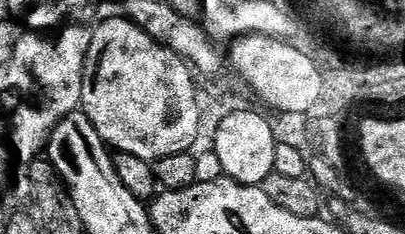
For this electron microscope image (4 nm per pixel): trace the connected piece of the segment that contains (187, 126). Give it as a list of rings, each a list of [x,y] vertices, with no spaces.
[[[119,16],[112,17],[109,21],[101,20],[92,29],[90,51],[86,55],[82,79],[82,111],[90,119],[90,123],[94,123],[104,144],[116,153],[129,153],[151,163],[166,159],[166,155],[189,152],[191,143],[198,134],[199,119],[195,102],[198,85],[197,82],[192,82],[193,74],[189,66],[175,53],[165,49],[149,33],[129,21],[127,16]]]

